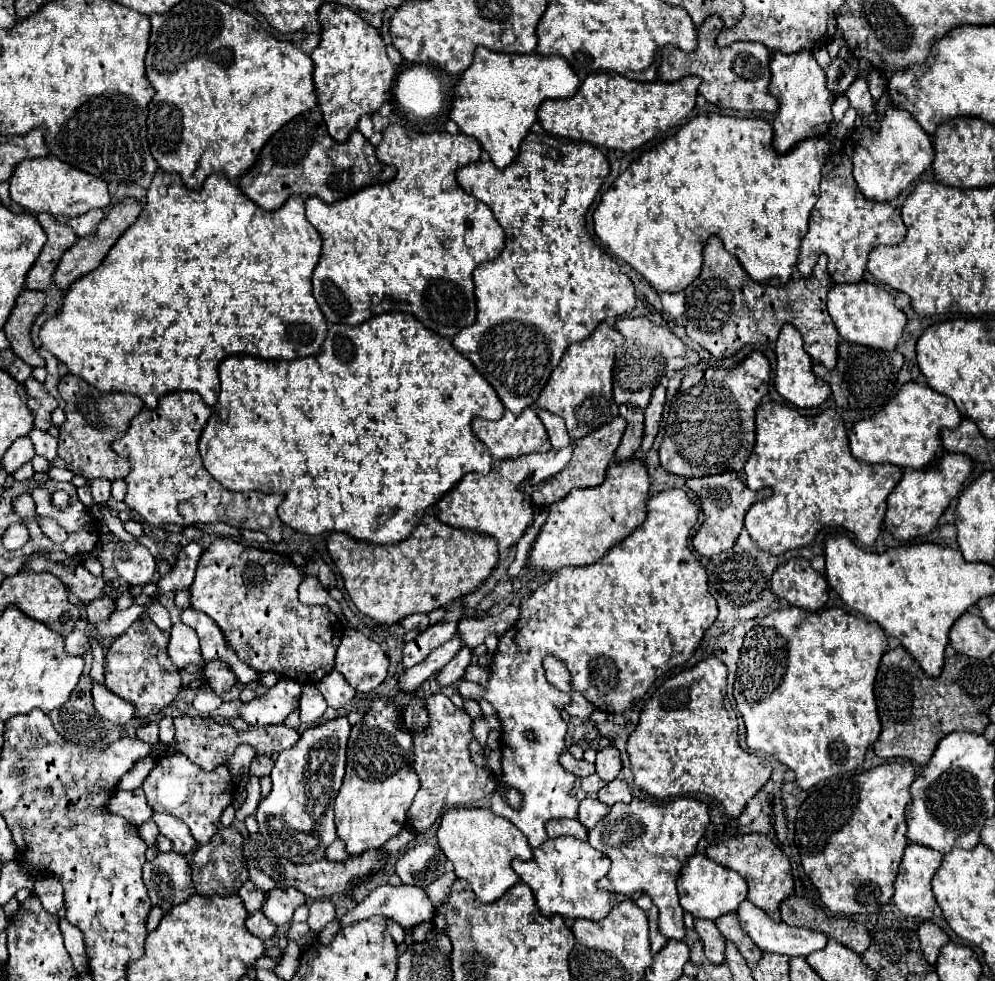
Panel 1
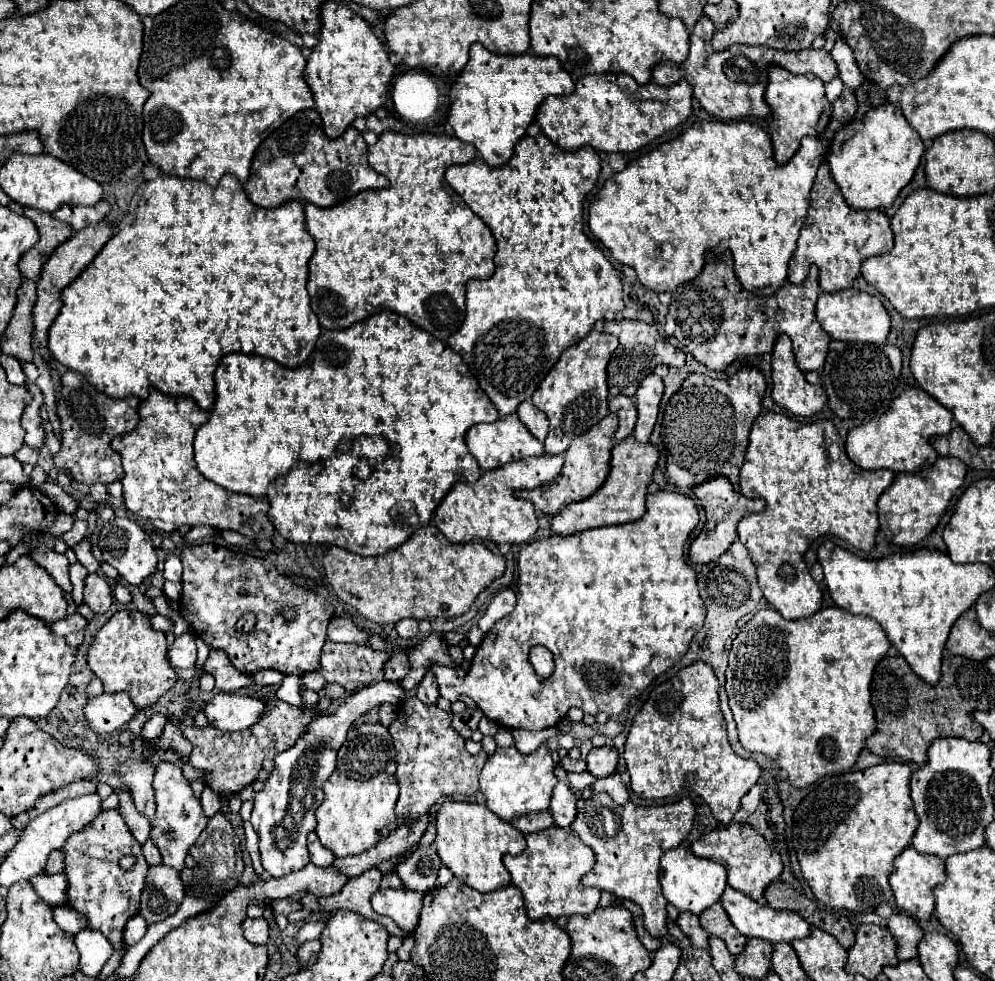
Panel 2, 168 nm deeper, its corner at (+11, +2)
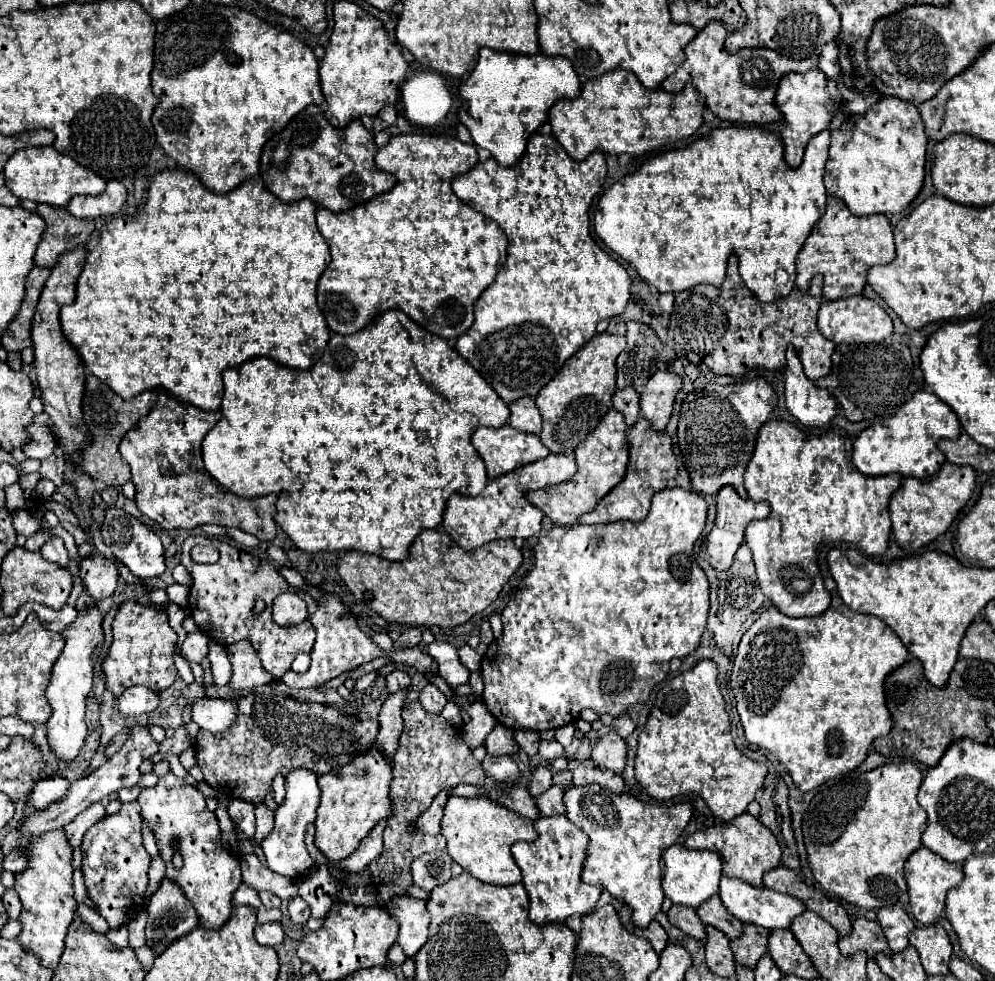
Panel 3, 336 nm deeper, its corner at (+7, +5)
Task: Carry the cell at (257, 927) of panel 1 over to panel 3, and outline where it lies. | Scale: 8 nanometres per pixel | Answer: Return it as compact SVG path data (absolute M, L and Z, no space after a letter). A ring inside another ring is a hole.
M265 922L255 926L255 940L263 946L277 946L283 942L283 930L279 922Z

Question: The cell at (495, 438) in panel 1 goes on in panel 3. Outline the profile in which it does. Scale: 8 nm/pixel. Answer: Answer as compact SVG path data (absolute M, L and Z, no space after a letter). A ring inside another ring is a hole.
M509 424L501 428L477 428L473 446L483 456L489 478L497 478L509 470L549 456L539 436L519 432Z

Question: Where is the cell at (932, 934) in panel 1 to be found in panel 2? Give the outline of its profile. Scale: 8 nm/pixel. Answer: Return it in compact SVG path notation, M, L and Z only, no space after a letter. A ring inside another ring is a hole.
M893 913L887 919L887 929L897 941L897 959L913 959L917 957L917 941L923 937L923 929L905 913Z

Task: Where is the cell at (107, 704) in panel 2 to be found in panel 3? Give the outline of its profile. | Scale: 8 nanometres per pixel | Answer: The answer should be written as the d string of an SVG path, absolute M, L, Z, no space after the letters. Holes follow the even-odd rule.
M133 686L119 696L117 704L119 704L119 712L123 716L133 718L133 716L141 716L145 712L153 712L159 706L159 694L145 686Z

